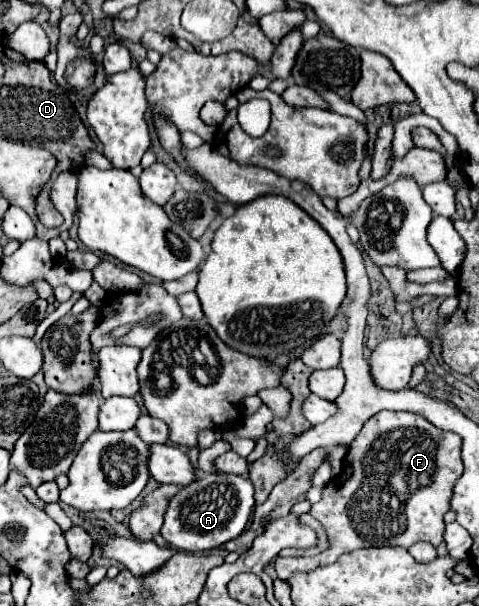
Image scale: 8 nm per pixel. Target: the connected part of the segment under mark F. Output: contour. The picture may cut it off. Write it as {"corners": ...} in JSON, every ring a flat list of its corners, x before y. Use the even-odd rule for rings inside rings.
{"corners":[[382,411,364,423,358,437,346,455,346,465,338,477,334,477,324,489,322,499,310,507,310,515,322,523,328,533,330,547,314,557,276,557,276,573,280,579,288,579,294,571,310,571,318,565,334,563,342,553,350,553,362,547,374,545,402,545,408,549,418,541,440,545,444,541,444,513,450,509,452,489,462,475,460,459,461,437,450,431,440,431,424,417,406,411]]}

